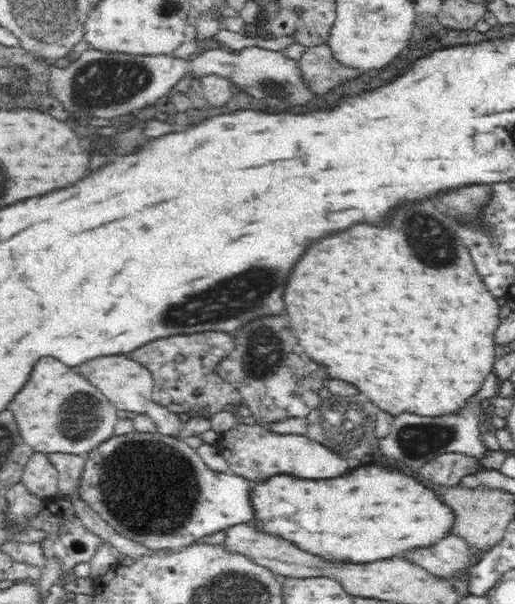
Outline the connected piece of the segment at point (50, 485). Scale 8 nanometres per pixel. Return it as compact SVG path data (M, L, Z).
M34 451L26 464L21 482L42 499L58 495L59 473L51 464L47 453Z

